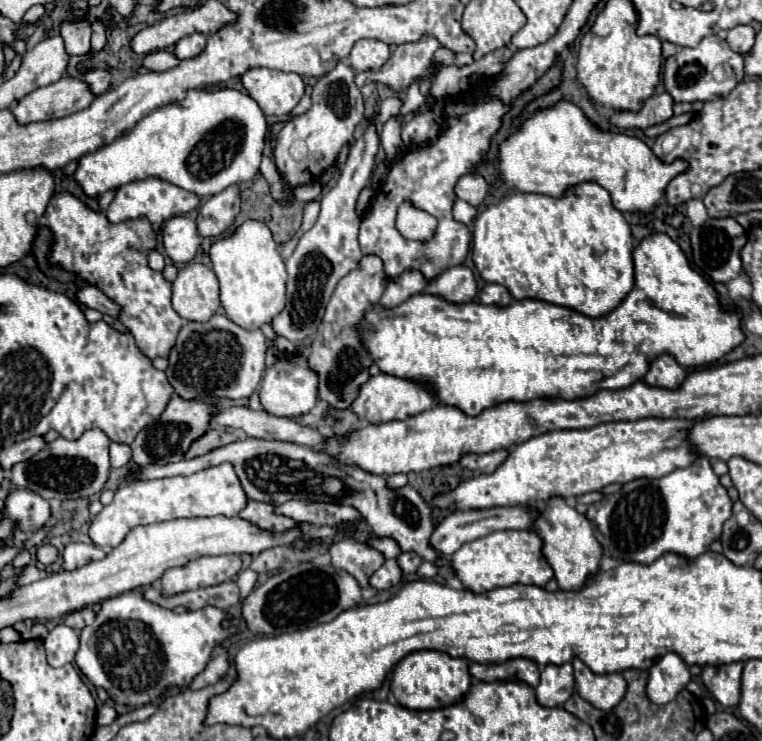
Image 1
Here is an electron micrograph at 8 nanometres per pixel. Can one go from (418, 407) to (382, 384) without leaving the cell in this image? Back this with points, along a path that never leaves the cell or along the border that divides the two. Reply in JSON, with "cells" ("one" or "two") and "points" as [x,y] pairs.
{"cells":"one","points":[[415,404]]}

